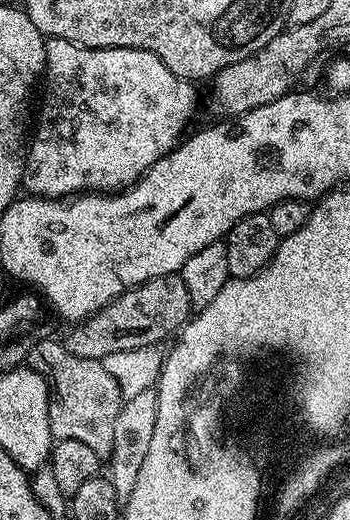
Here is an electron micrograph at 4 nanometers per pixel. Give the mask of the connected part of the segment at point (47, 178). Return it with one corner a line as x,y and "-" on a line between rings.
47,38
41,79
43,103
25,151
23,186
37,198
69,198
88,192
118,192
179,145
199,102
196,83
169,72
153,52
137,48
94,50
69,40

